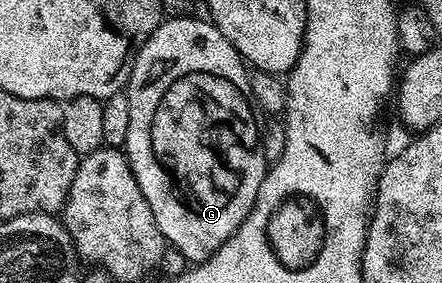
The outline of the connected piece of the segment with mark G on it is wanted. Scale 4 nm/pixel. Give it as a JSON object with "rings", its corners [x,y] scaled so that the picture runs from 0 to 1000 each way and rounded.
{"rings":[[[446,57],[367,71],[310,184],[287,304],[296,449],[287,449],[278,516],[360,816],[376,855],[414,887],[432,929],[452,929],[486,901],[486,887],[532,830],[568,731],[577,731],[604,594],[595,456],[581,445],[586,399],[561,290],[557,219],[480,71]]]}

